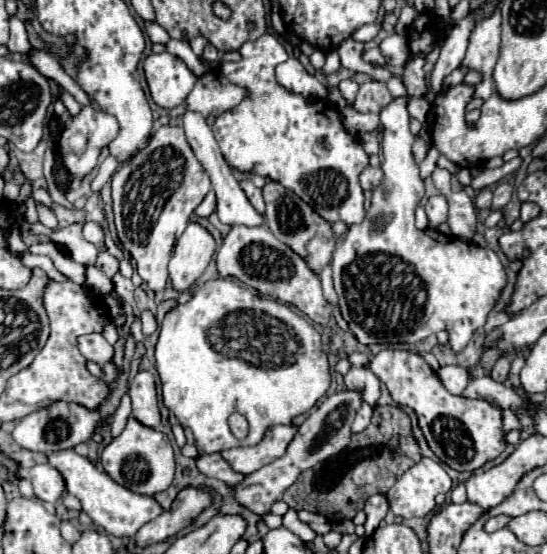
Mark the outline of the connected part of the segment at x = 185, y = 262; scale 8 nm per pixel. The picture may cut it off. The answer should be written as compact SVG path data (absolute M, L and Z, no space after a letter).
M189 222L187 230L175 242L173 258L169 262L169 276L173 288L179 292L189 290L193 282L205 272L215 248L217 244L211 232L197 222Z

